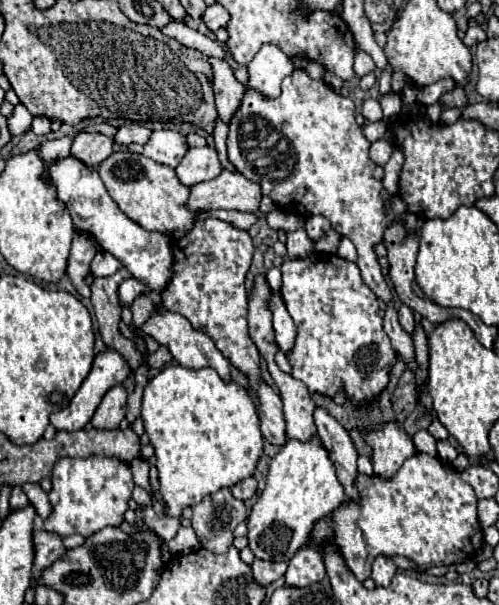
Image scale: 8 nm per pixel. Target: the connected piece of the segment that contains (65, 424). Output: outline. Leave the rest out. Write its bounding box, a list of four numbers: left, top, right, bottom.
[50,350,130,432]

